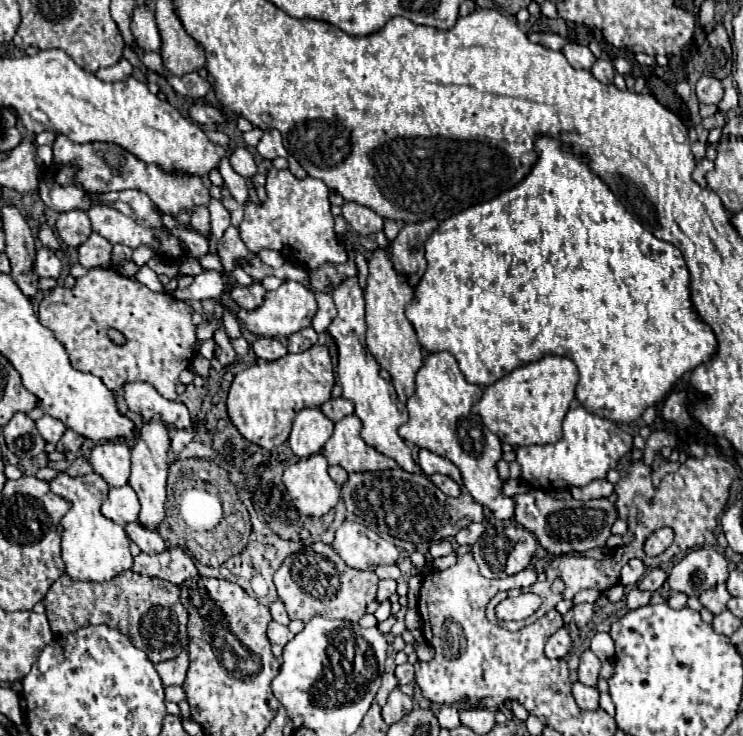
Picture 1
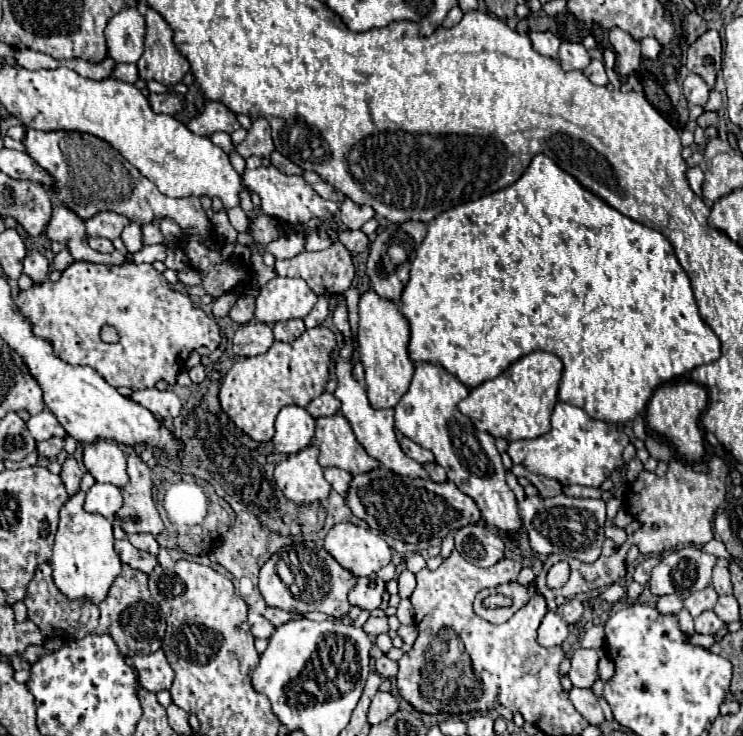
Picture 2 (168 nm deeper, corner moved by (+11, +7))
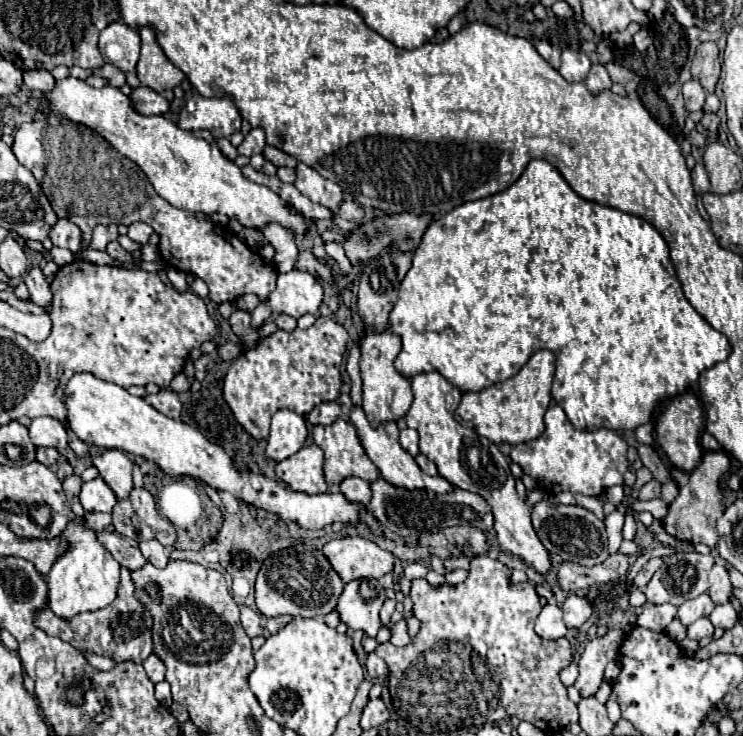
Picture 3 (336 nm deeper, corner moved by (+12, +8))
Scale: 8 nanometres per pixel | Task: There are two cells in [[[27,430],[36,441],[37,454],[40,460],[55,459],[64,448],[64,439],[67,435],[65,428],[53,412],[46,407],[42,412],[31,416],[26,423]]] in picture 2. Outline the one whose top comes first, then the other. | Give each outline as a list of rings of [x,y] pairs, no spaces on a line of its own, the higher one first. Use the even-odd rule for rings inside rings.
[[[47,407],[43,409],[42,412],[31,416],[26,426],[36,443],[44,442],[54,437],[65,439],[65,437],[68,436],[67,431],[61,426],[55,414],[49,411]]]
[[[54,437],[44,442],[36,443],[37,454],[39,454],[40,460],[43,461],[44,458],[46,458],[45,461],[55,459],[59,452],[65,449],[64,441],[61,437]]]

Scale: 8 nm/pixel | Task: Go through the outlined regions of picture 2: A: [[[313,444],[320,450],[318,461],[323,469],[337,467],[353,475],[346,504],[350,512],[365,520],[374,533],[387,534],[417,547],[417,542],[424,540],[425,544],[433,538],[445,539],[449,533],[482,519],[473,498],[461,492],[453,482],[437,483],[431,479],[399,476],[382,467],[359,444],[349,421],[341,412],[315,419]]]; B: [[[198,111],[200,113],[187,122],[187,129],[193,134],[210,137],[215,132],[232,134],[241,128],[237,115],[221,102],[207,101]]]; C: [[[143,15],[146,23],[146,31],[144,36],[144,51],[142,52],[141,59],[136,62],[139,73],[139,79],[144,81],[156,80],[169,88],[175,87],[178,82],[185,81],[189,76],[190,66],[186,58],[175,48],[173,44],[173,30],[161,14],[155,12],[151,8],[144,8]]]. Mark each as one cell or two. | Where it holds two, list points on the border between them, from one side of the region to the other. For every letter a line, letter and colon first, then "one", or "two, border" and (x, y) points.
A: two, border (381, 466), (356, 474), (353, 477)
B: one
C: one

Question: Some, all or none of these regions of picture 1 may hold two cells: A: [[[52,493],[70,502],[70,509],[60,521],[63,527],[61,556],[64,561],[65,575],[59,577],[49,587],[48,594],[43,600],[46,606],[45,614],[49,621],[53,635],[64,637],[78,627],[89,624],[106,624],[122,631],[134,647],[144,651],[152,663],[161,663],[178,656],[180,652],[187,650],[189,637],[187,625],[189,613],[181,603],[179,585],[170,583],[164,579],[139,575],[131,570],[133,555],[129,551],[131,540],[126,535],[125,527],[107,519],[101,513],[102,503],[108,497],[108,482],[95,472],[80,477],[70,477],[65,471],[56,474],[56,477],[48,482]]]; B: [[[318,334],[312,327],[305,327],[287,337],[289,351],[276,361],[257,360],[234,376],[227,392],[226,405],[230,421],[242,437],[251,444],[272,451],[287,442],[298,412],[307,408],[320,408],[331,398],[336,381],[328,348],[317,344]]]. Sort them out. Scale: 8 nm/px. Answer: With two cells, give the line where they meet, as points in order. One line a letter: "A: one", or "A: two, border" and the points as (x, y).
A: two, border (130, 570), (123, 570), (112, 578), (103, 581), (78, 580), (65, 574)
B: two, border (317, 344), (301, 352), (289, 352)

